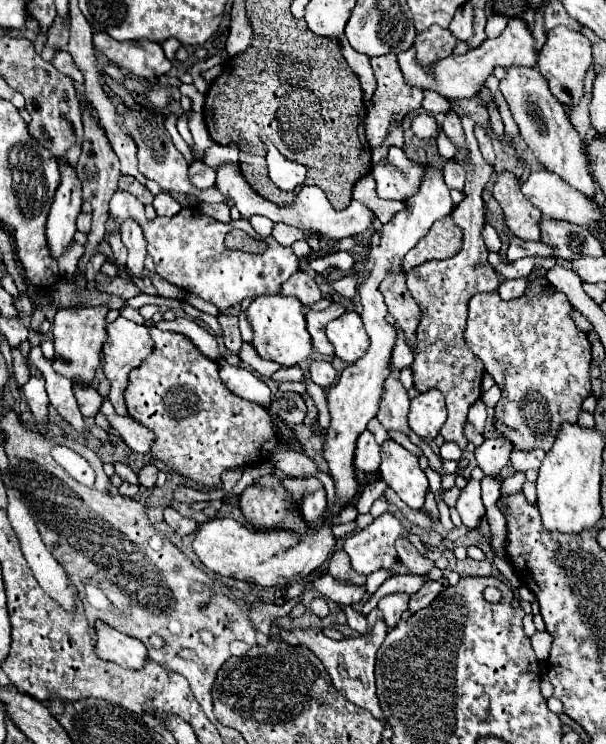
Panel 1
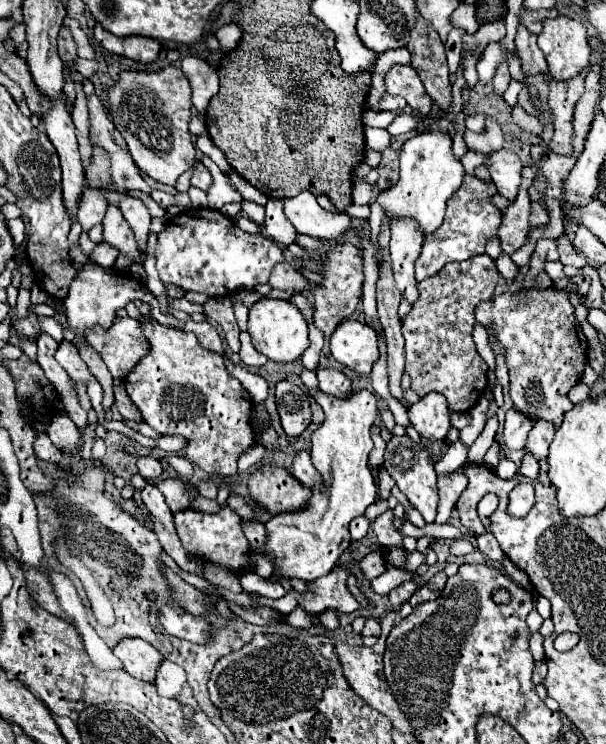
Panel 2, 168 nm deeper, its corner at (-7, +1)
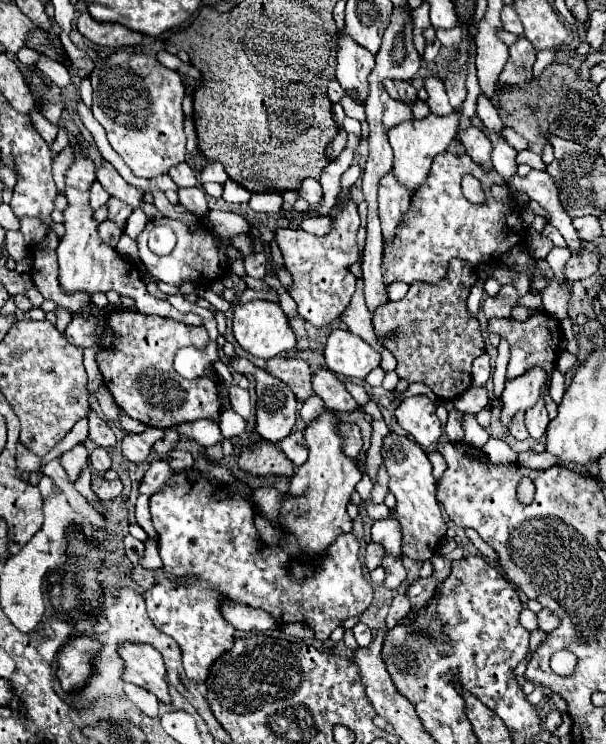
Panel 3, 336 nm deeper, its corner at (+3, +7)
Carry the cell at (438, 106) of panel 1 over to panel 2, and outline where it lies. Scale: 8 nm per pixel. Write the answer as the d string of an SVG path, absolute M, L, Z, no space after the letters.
M405 114L397 117L387 128L386 130L389 134L393 136L398 136L405 134L406 132L412 131L416 128L419 122L423 121L424 117L420 117L414 114Z

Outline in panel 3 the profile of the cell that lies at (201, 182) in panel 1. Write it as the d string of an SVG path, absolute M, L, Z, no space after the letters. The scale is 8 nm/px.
M180 163L168 171L168 175L174 179L178 187L196 187L198 185L198 173L188 163Z

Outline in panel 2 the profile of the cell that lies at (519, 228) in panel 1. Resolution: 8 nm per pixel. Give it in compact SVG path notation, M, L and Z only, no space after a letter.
M498 149L488 155L488 171L498 187L498 193L504 195L506 199L514 201L518 195L518 185L520 185L520 171L522 163L516 153L510 149Z

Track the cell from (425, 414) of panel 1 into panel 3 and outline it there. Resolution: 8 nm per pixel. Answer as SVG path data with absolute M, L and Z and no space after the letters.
M426 395L406 397L394 415L398 425L422 447L430 447L442 435L442 425L436 417L436 405Z

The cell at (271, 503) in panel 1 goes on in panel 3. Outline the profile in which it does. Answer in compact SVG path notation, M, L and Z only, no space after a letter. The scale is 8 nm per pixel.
M260 441L252 447L244 447L238 465L244 473L254 475L254 477L270 477L270 475L280 475L280 477L292 477L294 475L294 465L282 455L282 451L276 449L276 445L268 441Z

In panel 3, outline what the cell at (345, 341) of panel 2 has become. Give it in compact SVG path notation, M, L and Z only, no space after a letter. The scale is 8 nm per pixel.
M334 329L328 335L324 357L330 371L358 379L364 379L380 365L380 353L350 329Z

